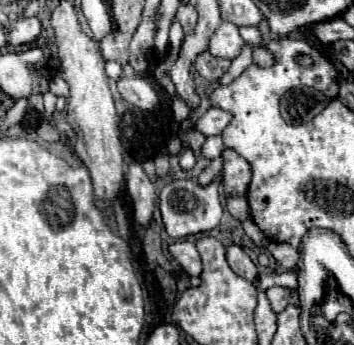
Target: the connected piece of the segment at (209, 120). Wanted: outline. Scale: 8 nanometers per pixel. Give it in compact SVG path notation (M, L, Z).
M209 108L205 114L201 114L195 122L195 130L199 130L203 136L215 136L221 134L223 128L229 124L231 114L223 112L219 108Z

